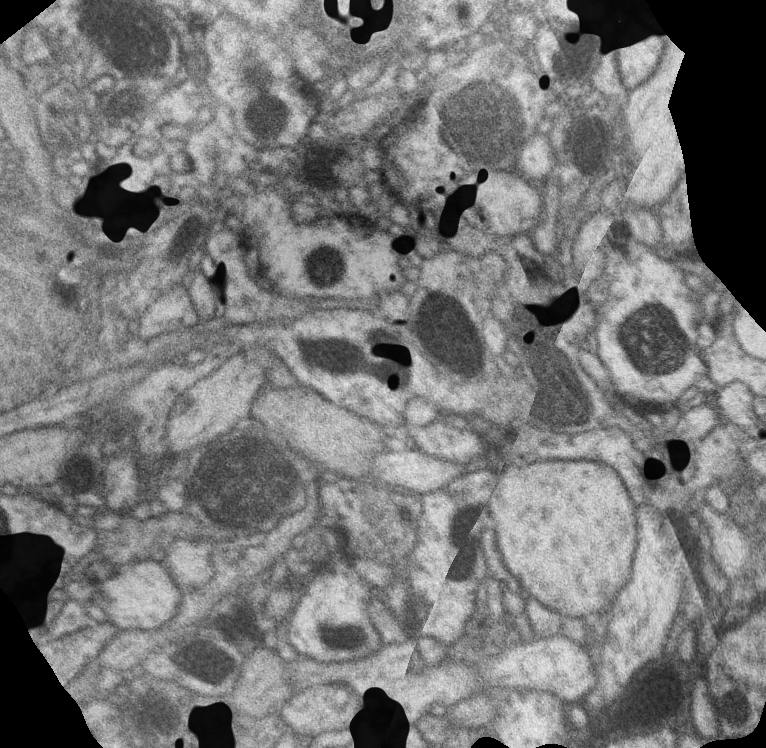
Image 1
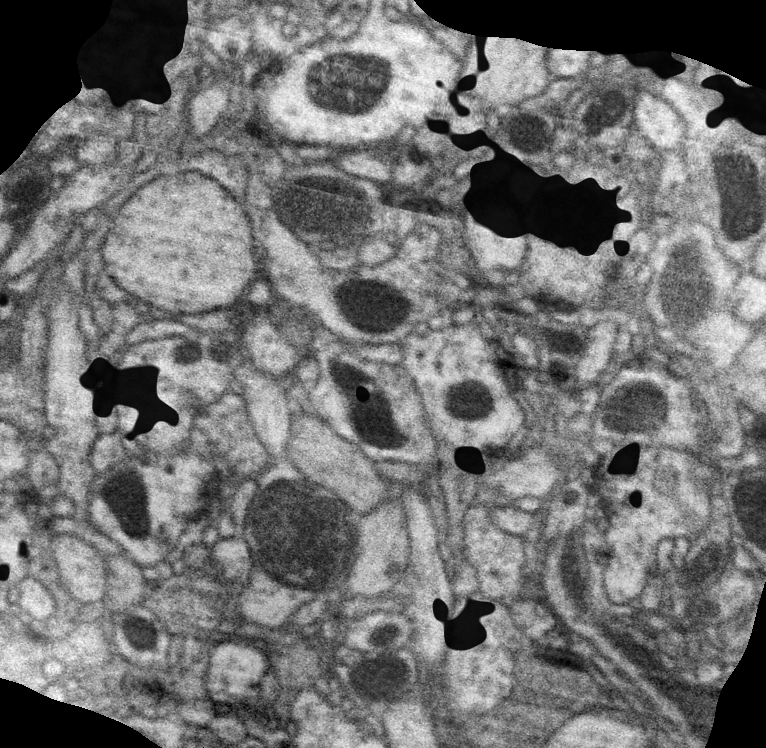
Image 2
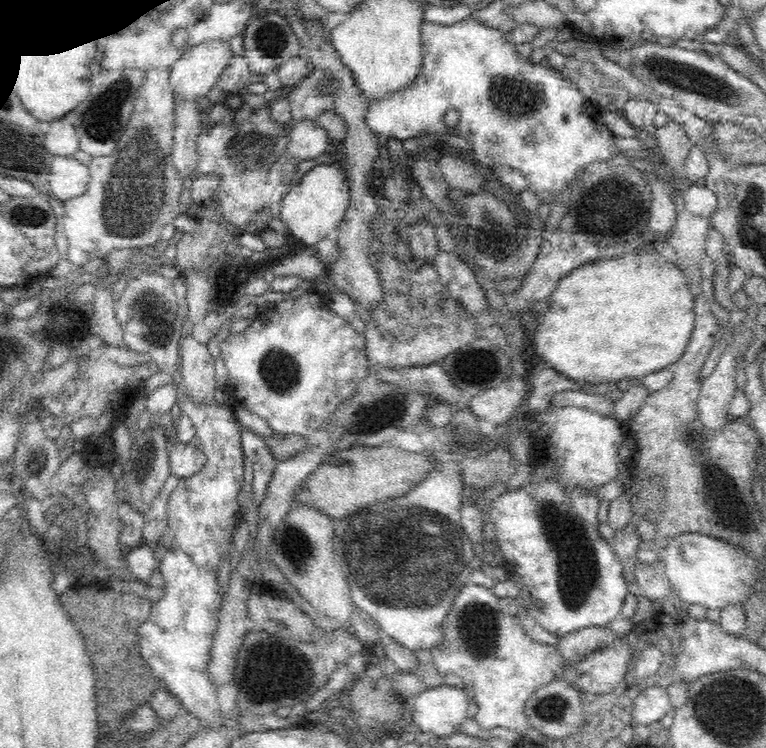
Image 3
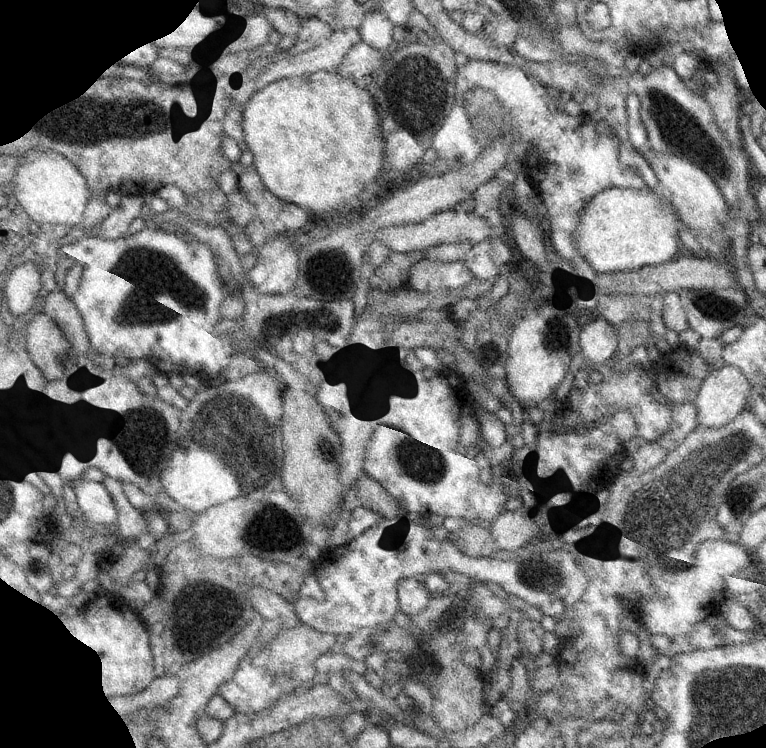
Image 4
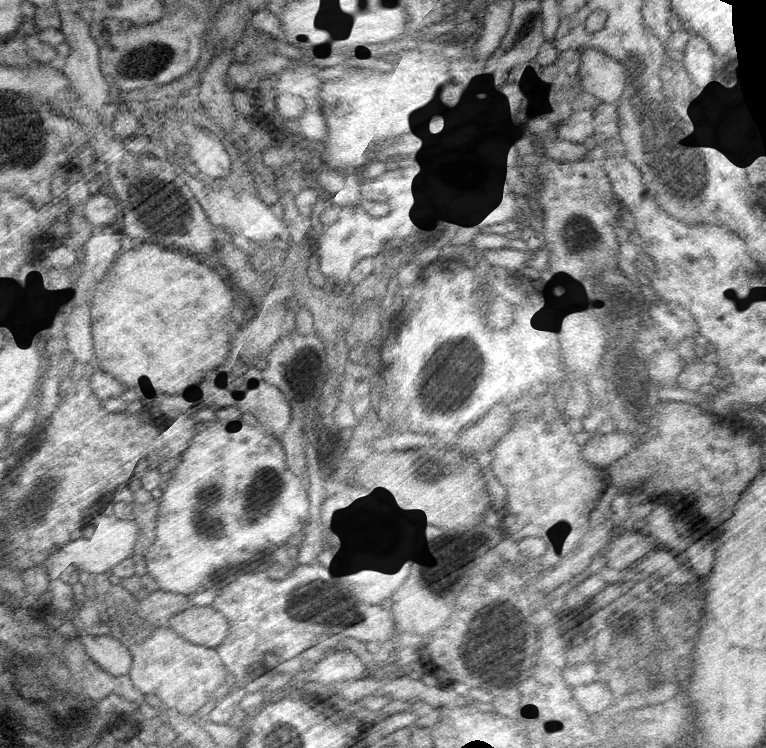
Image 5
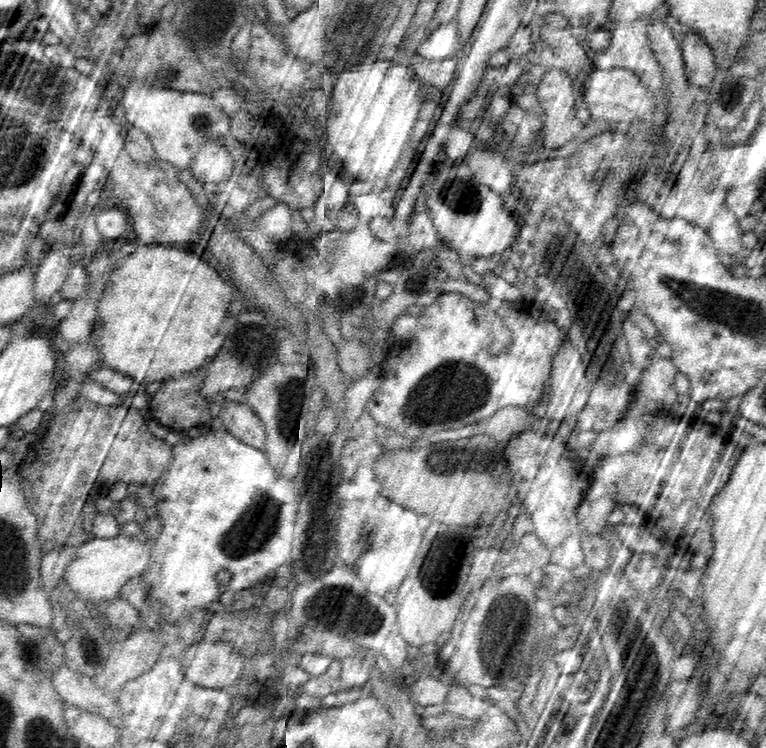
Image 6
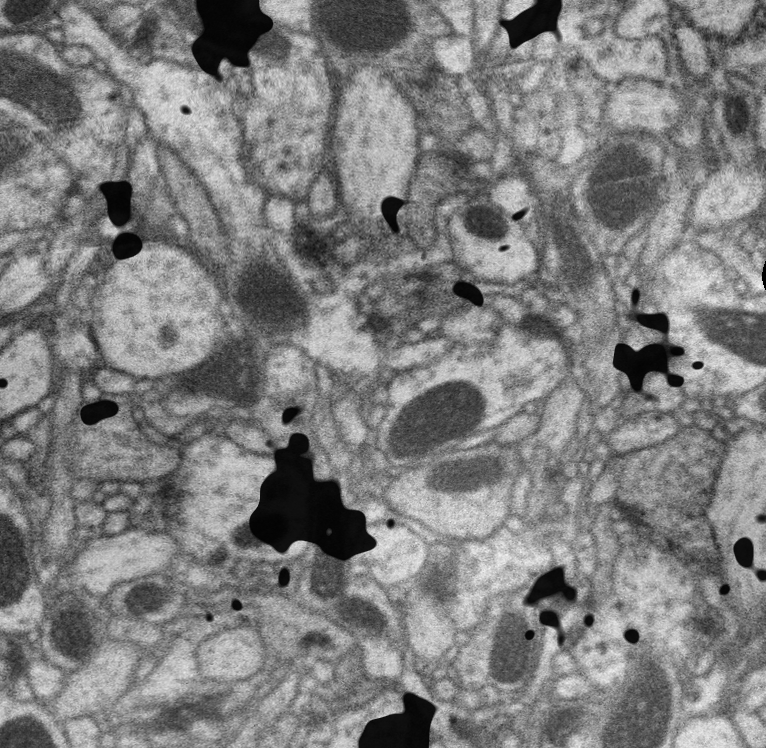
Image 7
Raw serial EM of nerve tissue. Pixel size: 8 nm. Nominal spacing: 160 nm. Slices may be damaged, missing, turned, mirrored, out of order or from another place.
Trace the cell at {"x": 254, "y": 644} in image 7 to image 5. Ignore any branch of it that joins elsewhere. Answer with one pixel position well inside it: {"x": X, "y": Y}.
{"x": 203, "y": 626}

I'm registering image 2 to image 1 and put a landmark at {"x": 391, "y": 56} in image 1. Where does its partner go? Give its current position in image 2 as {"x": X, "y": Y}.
{"x": 662, "y": 277}

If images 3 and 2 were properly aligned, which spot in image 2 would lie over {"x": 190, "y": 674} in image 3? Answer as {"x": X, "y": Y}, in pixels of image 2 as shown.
{"x": 458, "y": 710}

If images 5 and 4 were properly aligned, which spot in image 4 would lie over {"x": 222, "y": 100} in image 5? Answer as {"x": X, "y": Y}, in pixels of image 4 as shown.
{"x": 541, "y": 112}

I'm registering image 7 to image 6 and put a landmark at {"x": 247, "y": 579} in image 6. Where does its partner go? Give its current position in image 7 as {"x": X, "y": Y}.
{"x": 257, "y": 574}

